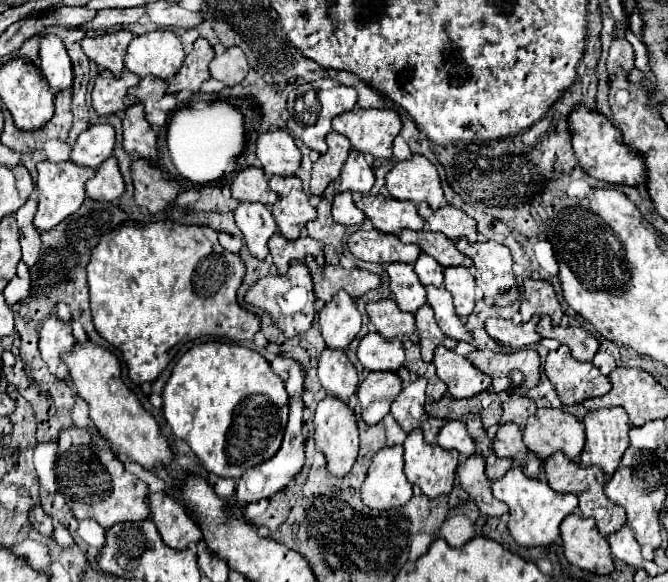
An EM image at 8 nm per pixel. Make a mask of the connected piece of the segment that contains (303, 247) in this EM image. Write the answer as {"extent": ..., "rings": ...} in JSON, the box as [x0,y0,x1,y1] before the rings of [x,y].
{"extent":[269,232,319,274],"rings":[[[275,232],[271,238],[269,238],[269,250],[271,250],[271,256],[273,256],[273,264],[277,266],[277,270],[283,274],[287,272],[289,268],[289,262],[293,258],[301,260],[305,258],[307,254],[315,254],[319,246],[319,240],[313,240],[313,238],[299,238],[299,240],[287,240],[283,238],[279,232]]]}

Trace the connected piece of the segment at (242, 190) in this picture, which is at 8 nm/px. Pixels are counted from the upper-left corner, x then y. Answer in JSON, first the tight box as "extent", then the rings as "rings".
{"extent":[231,168,279,204],"rings":[[[245,168],[237,174],[237,178],[231,184],[233,198],[239,202],[261,202],[261,204],[273,204],[279,194],[275,194],[269,184],[267,176],[261,172],[261,168]]]}

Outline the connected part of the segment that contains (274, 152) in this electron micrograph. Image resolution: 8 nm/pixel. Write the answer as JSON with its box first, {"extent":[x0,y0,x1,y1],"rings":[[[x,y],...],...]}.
{"extent":[255,130,301,176],"rings":[[[285,130],[261,134],[255,152],[267,176],[293,176],[301,164],[301,152]]]}

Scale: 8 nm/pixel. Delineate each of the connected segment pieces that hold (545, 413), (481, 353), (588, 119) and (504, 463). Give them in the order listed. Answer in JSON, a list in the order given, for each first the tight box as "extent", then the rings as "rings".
[{"extent":[523,408,585,460],"rings":[[[539,408],[527,420],[523,442],[533,454],[543,460],[555,452],[577,458],[585,444],[585,426],[575,416],[563,410]]]},{"extent":[467,350,541,396],"rings":[[[475,350],[467,356],[481,372],[491,376],[491,388],[495,392],[513,392],[525,396],[541,380],[539,354],[535,350],[517,350],[509,354],[497,354],[489,350]]]},{"extent":[569,108,647,186],"rings":[[[575,108],[569,116],[569,130],[573,134],[573,152],[581,168],[589,176],[609,184],[625,186],[641,186],[647,182],[647,168],[641,154],[623,142],[621,132],[601,112],[591,112],[589,108]]]},{"extent":[485,454,513,482],"rings":[[[489,454],[489,456],[485,458],[485,462],[487,462],[485,472],[487,472],[487,478],[489,478],[491,482],[497,480],[497,478],[501,478],[501,476],[511,468],[511,464],[513,464],[513,460],[509,460],[509,458],[499,458],[497,454]]]}]

